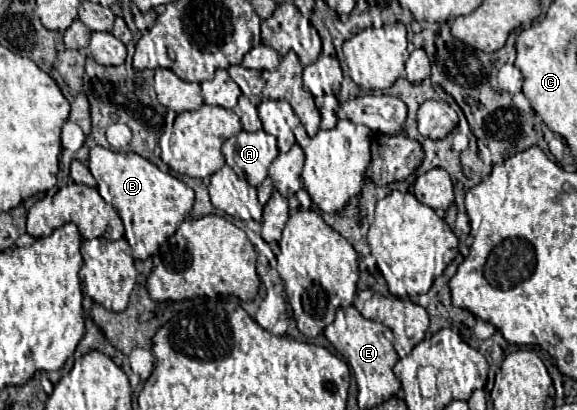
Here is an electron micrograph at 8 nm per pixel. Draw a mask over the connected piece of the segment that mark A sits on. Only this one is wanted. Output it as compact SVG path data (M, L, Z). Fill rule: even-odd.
M262 129L254 133L240 131L224 141L222 153L238 177L244 177L250 185L258 187L266 179L268 167L278 155L278 147L276 137Z

